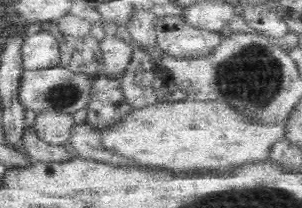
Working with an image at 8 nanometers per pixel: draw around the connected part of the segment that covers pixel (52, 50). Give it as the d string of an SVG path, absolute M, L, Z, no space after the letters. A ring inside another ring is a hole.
M46 26L32 29L23 39L21 58L25 71L58 67L61 61L61 49L56 31Z

